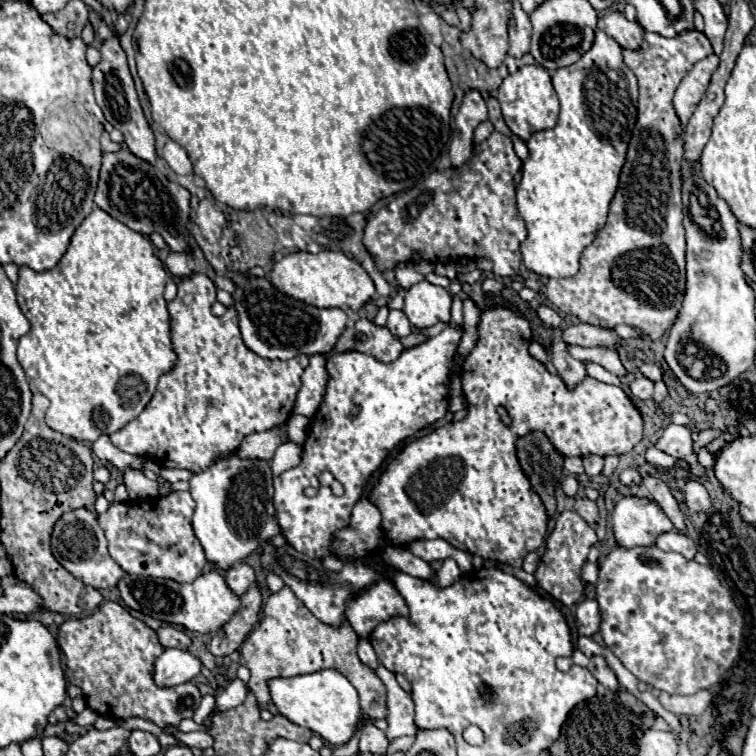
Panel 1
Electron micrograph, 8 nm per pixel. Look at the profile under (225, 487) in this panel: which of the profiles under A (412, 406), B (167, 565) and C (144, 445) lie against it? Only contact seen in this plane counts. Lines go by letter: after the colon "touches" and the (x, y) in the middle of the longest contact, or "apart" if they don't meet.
A: touches (274, 506)
B: touches (192, 526)
C: touches (213, 462)

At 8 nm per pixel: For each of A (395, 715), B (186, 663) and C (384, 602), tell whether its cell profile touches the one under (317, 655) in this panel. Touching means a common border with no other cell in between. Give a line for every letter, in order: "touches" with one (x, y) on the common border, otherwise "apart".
A: touches (384, 692)
B: apart
C: touches (353, 629)

